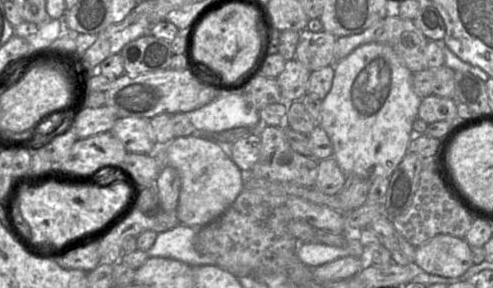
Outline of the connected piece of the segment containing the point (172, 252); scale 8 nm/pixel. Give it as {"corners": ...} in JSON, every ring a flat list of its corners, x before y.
{"corners":[[177,224,170,230,158,233,154,244,147,251,148,256,172,258,192,267,215,265,212,256,202,255,195,249,194,238,197,229]]}

